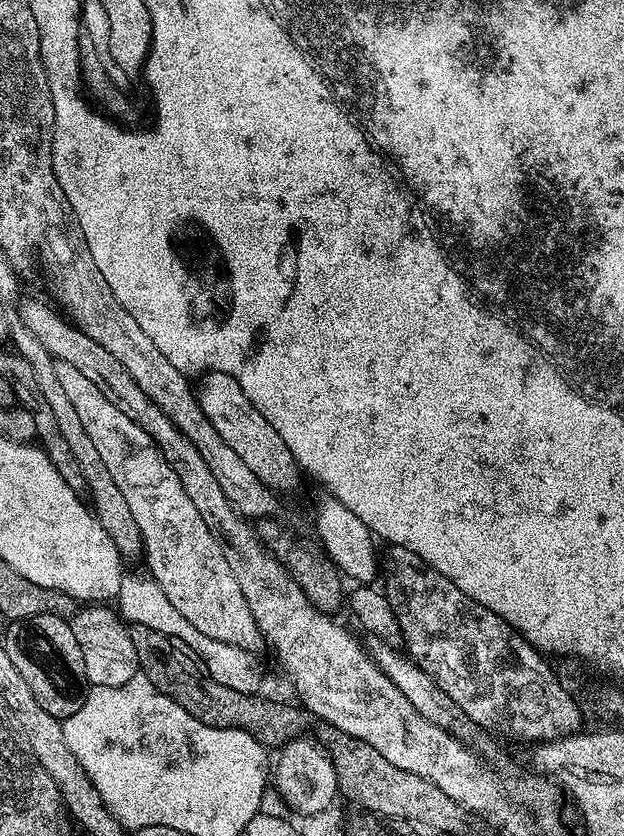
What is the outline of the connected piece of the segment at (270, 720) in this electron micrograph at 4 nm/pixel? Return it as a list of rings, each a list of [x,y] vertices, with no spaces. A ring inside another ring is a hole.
[[[133,623],[128,633],[130,642],[134,642],[134,650],[138,654],[139,671],[158,691],[175,697],[187,708],[191,716],[198,717],[205,724],[222,721],[223,727],[240,728],[243,732],[255,736],[268,750],[279,750],[292,740],[301,739],[307,733],[304,731],[308,728],[309,717],[303,707],[295,703],[279,704],[276,700],[255,700],[257,698],[255,695],[231,689],[224,683],[208,684],[207,678],[200,676],[198,669],[192,668],[188,672],[187,658],[176,657],[177,641],[164,631]]]

